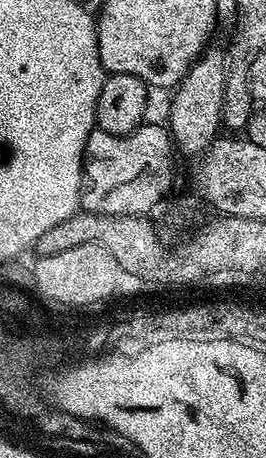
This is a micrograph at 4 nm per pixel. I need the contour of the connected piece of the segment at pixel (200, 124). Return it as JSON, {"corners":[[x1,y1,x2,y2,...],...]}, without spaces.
{"corners":[[206,48,196,63,187,71,185,78,177,84,171,93,173,102,169,105,167,128,178,154,186,153,189,157,195,156,194,158,204,154,223,129,221,108,225,98,227,57,222,50,220,53,219,50,213,48]]}

